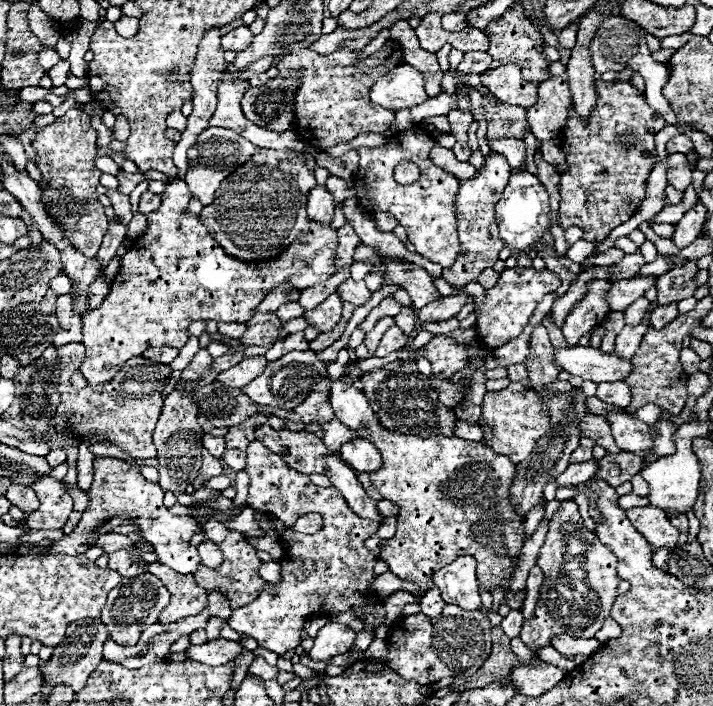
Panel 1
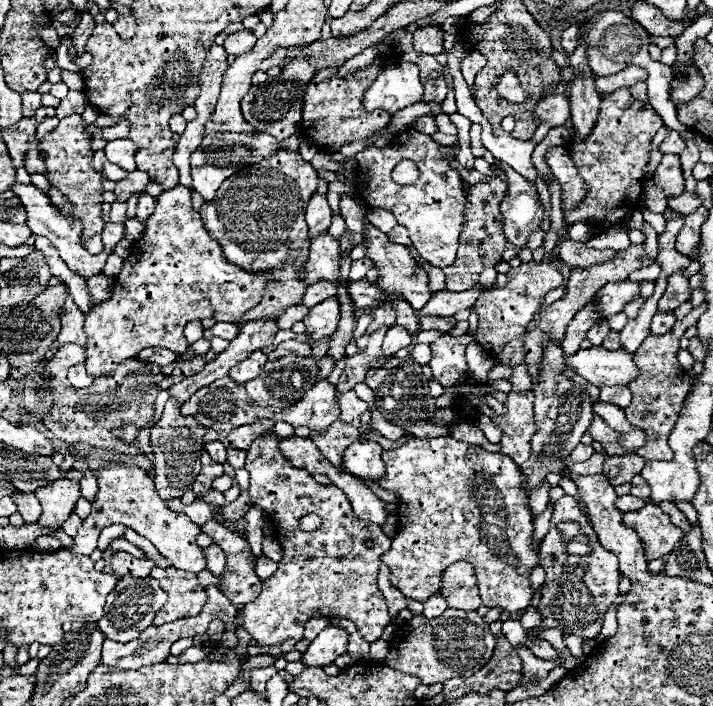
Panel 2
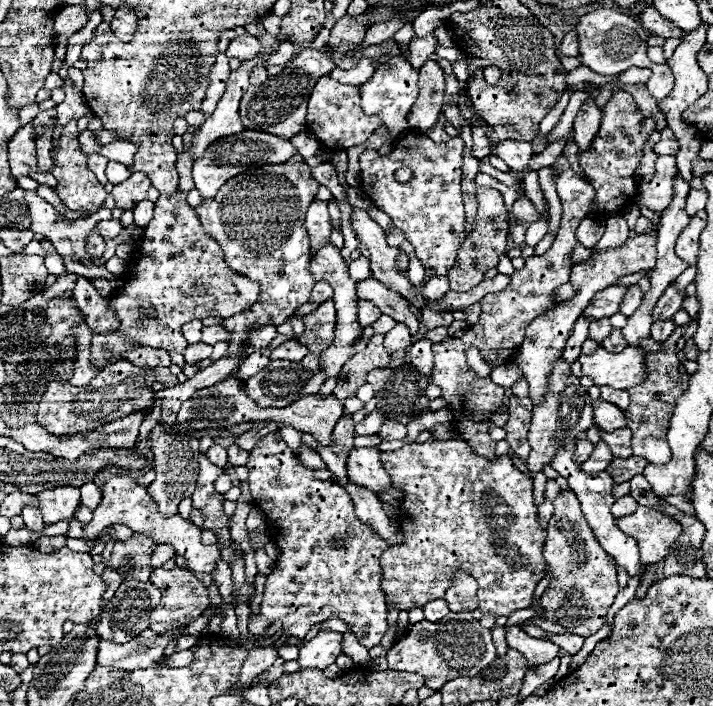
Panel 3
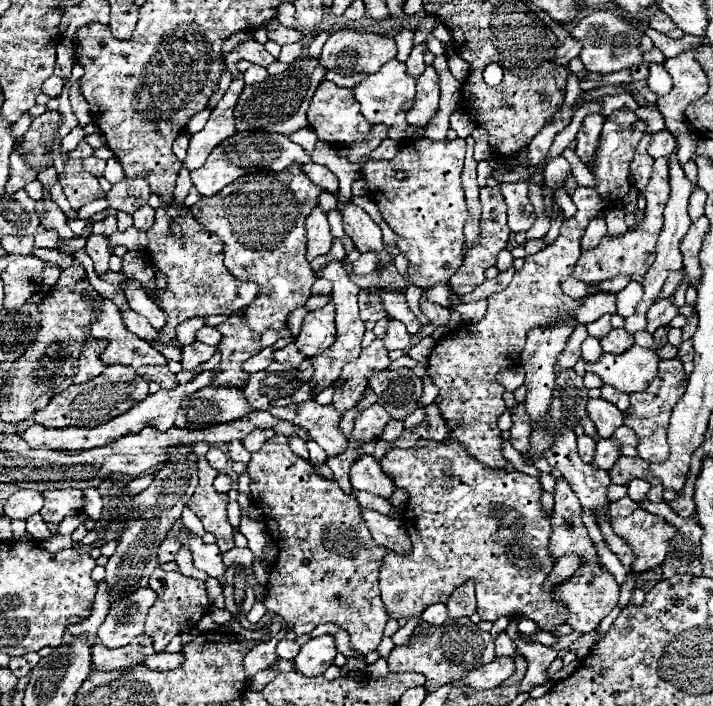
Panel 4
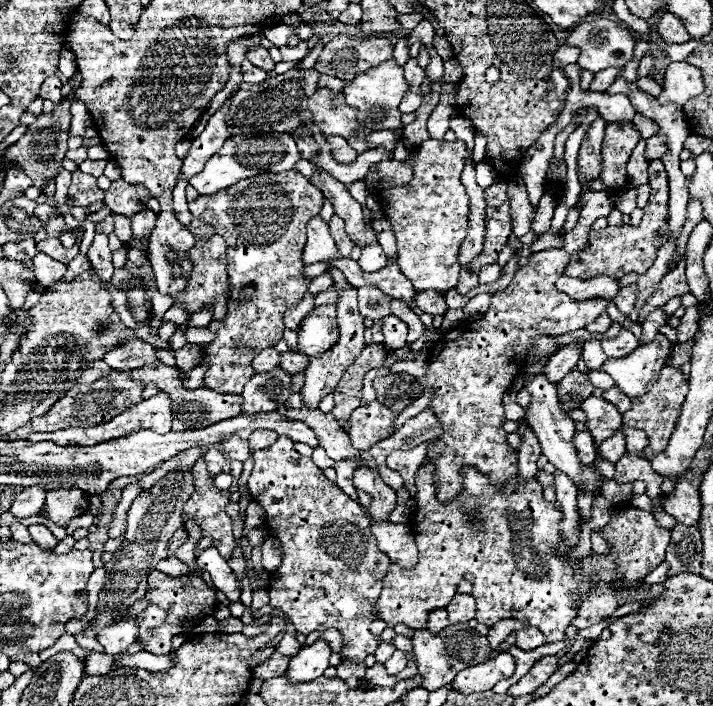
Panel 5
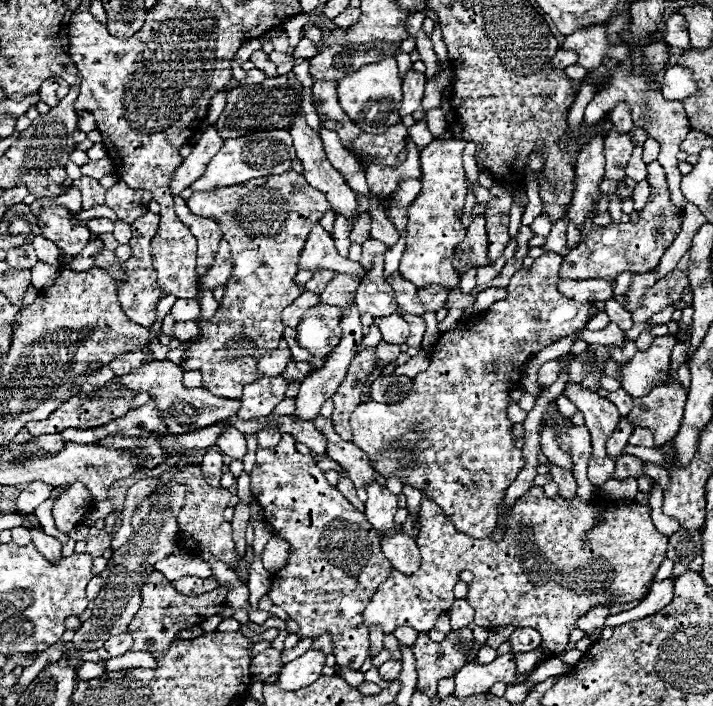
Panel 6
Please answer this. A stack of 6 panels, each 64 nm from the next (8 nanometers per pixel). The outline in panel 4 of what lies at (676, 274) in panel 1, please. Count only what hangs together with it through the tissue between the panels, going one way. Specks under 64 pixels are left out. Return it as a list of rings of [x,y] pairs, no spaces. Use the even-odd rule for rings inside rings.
[[[672,296],[670,298],[662,298],[656,304],[652,304],[652,308],[648,310],[648,332],[654,334],[656,328],[670,324],[670,320],[678,316],[678,308],[674,306]]]

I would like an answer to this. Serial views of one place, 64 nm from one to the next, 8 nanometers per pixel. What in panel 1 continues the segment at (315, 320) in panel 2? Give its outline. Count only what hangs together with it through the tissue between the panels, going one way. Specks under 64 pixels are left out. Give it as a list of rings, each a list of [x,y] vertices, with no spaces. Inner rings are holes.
[[[338,294],[328,296],[320,306],[304,314],[308,324],[316,326],[320,332],[330,332],[338,324],[340,316],[342,316],[342,298]]]

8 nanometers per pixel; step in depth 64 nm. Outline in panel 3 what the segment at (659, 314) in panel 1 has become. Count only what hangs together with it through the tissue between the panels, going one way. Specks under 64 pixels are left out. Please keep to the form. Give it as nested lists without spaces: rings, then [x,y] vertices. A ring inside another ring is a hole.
[[[656,320],[654,324],[652,324],[652,338],[654,340],[666,340],[668,338],[668,334],[672,334],[672,330],[676,328],[676,324],[672,322],[672,320]]]

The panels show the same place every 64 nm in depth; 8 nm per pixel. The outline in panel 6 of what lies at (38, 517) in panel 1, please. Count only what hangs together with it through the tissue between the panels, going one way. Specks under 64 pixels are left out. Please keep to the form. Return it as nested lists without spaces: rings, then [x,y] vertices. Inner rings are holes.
[[[72,484],[54,502],[52,516],[56,528],[62,532],[70,532],[92,512],[92,508],[94,500],[90,498],[90,492],[84,488],[84,484]]]

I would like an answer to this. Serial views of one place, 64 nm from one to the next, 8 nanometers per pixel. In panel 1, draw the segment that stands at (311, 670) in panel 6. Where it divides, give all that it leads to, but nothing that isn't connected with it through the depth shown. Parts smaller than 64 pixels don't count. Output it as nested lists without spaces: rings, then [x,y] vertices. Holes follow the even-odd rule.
[[[328,622],[326,626],[322,626],[314,638],[314,648],[310,650],[310,658],[312,660],[322,660],[326,662],[332,656],[338,654],[346,654],[352,644],[354,644],[356,632],[348,626],[348,624],[340,624],[340,622]]]

